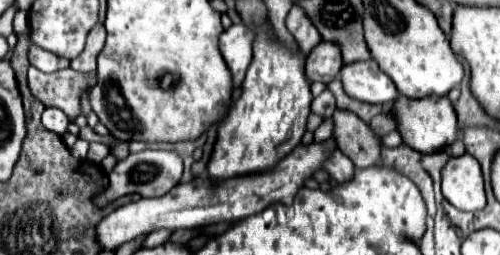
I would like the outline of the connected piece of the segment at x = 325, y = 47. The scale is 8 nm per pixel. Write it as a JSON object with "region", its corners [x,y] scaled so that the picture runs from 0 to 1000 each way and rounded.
{"region":[[[642,161],[618,216],[610,247],[610,286],[618,318],[642,318],[642,325],[662,325],[670,294],[678,294],[678,271],[686,263],[682,239],[682,200],[674,176],[662,176],[658,161]]]}

